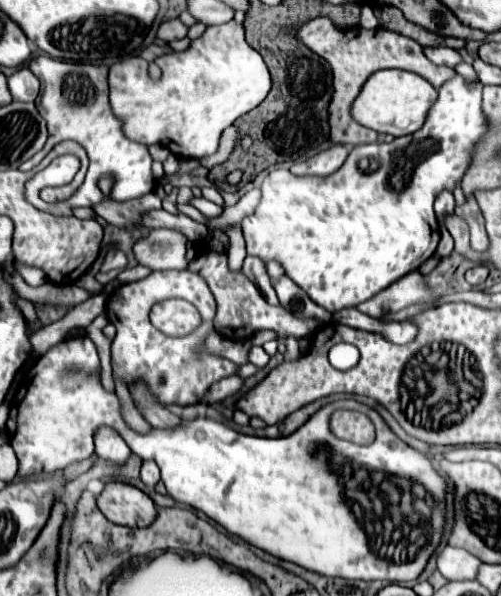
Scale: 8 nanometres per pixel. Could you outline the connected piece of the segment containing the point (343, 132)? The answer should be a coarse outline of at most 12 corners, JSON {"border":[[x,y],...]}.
{"border":[[304,23],[298,37],[334,73],[330,139],[374,143],[352,103],[378,69],[406,69],[434,87],[454,69],[394,31]]}

